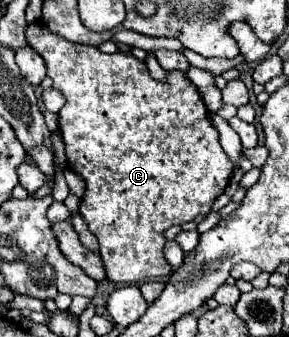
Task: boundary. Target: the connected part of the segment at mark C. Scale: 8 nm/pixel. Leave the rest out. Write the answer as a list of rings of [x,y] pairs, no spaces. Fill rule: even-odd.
[[[34,22],[26,26],[26,40],[28,44],[44,58],[44,64],[48,68],[48,76],[54,80],[54,88],[60,90],[66,98],[66,104],[62,106],[62,110],[58,112],[58,124],[60,124],[60,134],[64,138],[64,152],[66,152],[66,166],[84,178],[86,182],[86,194],[80,198],[80,214],[84,218],[84,222],[88,224],[90,232],[98,238],[100,242],[100,256],[106,268],[106,278],[112,282],[120,282],[120,284],[144,284],[150,278],[164,278],[172,274],[172,266],[168,266],[162,248],[166,244],[166,236],[164,232],[178,224],[186,224],[192,222],[196,216],[200,214],[208,214],[212,210],[214,200],[224,192],[224,188],[230,184],[230,176],[232,176],[232,162],[226,156],[226,152],[220,146],[220,136],[218,130],[212,126],[212,120],[208,116],[208,108],[204,104],[204,100],[200,98],[198,88],[186,78],[186,74],[182,72],[168,72],[168,80],[166,82],[156,82],[150,78],[148,68],[142,60],[134,58],[132,54],[104,54],[100,52],[98,46],[88,46],[88,44],[78,44],[78,42],[70,42],[64,40],[56,34],[52,34],[44,24]]]

